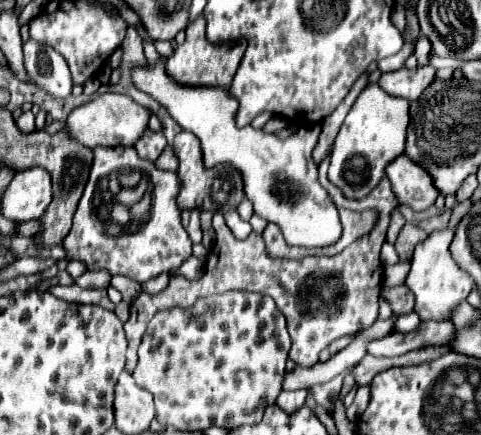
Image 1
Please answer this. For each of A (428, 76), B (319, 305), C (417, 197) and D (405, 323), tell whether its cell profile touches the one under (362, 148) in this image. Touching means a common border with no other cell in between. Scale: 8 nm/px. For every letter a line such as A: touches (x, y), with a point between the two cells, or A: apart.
A: touches (390, 94)
B: touches (343, 191)
C: touches (391, 161)
D: apart

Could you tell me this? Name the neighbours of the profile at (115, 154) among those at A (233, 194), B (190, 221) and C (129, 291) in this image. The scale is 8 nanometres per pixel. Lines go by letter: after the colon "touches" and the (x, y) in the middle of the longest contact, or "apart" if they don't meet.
A: touches (179, 191)
B: touches (182, 224)
C: touches (127, 277)

